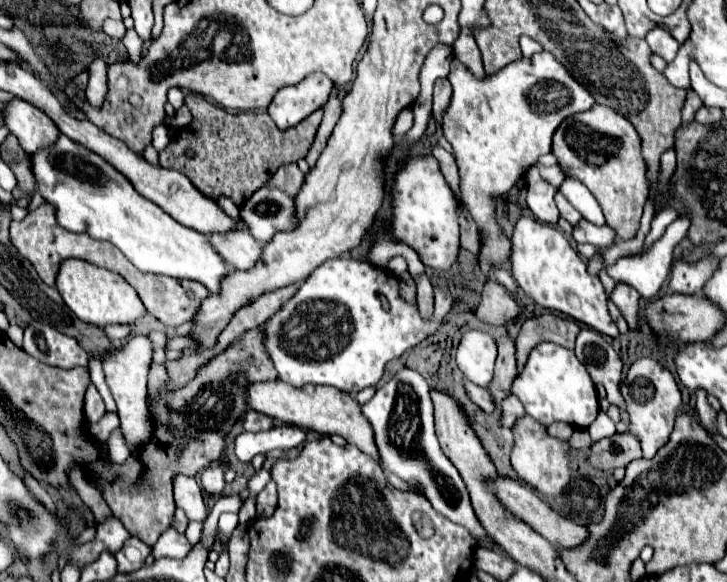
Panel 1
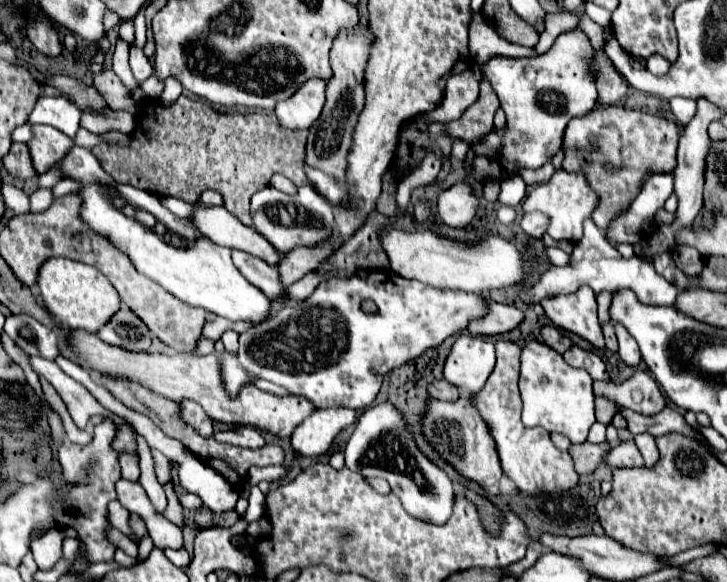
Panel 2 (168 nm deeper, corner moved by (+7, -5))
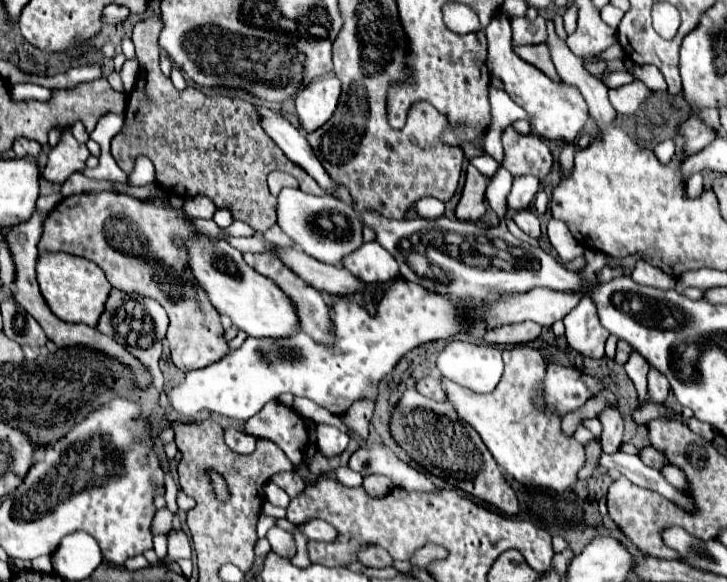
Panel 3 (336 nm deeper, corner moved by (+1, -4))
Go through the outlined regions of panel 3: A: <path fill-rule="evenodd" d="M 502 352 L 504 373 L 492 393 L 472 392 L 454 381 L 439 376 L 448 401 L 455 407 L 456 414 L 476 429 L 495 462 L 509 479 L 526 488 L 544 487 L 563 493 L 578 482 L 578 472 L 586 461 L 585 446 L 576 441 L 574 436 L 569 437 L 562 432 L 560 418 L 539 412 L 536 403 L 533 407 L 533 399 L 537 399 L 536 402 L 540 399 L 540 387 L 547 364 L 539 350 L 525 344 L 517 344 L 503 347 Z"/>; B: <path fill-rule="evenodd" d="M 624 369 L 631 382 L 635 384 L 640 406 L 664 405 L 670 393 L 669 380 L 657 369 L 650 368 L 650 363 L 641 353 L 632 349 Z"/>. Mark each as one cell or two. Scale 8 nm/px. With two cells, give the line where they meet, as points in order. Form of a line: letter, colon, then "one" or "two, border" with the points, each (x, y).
A: one
B: two, border (649, 367), (646, 385), (648, 403)

